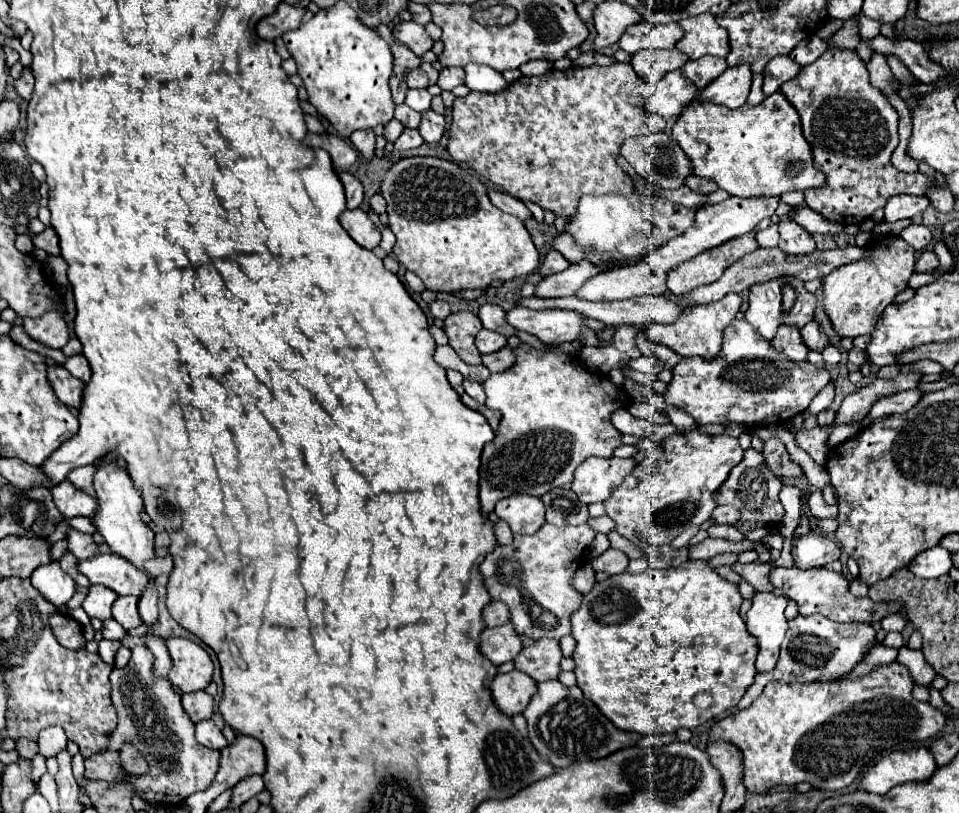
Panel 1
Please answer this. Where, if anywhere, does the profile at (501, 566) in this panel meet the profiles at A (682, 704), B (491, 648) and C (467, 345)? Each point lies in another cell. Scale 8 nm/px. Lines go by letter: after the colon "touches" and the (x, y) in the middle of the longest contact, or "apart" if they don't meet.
A: touches (572, 612)
B: touches (514, 630)
C: apart

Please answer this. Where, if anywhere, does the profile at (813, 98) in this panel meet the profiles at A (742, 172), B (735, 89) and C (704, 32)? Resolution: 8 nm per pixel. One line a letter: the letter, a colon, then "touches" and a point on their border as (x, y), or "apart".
A: touches (806, 141)
B: apart
C: apart

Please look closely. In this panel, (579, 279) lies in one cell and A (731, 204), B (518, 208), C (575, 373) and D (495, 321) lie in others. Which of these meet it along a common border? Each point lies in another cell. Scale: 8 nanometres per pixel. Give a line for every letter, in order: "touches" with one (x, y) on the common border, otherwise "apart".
A: touches (588, 279)
B: apart
C: apart
D: apart

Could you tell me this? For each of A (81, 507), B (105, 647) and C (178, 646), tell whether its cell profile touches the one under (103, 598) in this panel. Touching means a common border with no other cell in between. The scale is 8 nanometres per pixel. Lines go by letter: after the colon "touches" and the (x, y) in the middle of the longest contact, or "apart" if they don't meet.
A: apart
B: apart
C: apart

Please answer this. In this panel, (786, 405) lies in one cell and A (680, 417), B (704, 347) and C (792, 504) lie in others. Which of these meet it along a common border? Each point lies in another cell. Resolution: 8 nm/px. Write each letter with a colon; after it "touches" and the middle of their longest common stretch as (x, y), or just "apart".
A: touches (684, 411)
B: touches (717, 353)
C: apart

